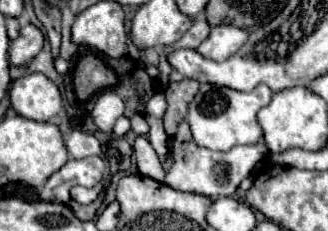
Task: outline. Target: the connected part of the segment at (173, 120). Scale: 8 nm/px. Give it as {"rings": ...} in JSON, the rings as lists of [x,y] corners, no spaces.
{"rings":[[[185,78],[181,82],[171,82],[167,86],[165,96],[167,96],[167,102],[169,102],[169,108],[165,112],[163,124],[165,124],[165,132],[169,136],[175,136],[177,126],[187,116],[187,106],[193,100],[197,90],[199,90],[199,82],[197,80],[189,80],[189,78]]]}

